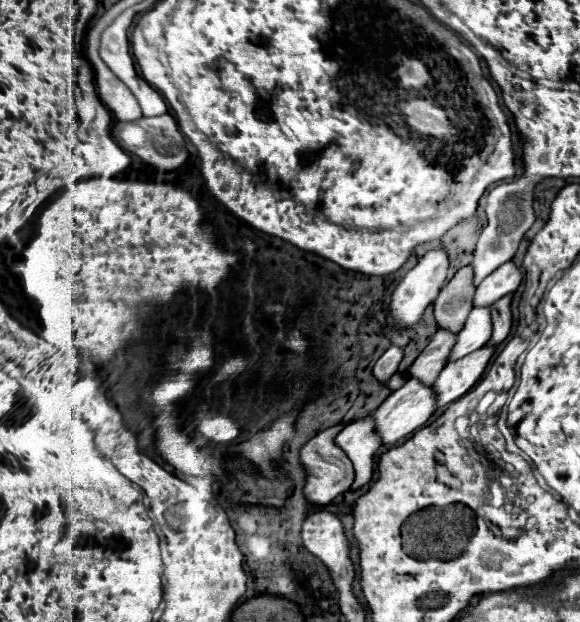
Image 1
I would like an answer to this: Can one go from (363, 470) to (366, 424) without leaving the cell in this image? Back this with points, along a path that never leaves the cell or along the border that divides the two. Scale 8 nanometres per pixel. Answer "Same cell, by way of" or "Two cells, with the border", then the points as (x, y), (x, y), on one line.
Same cell, by way of (360, 447)

